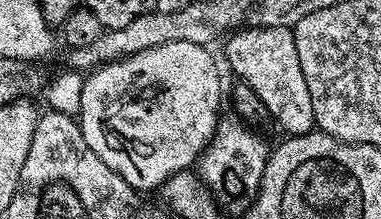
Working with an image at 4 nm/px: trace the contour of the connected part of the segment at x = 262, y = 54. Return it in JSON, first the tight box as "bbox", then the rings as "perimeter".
{"bbox":[224,25,316,136],"perimeter":[[[248,25],[245,31],[229,37],[224,55],[228,58],[229,69],[240,78],[243,86],[256,94],[263,110],[272,114],[285,136],[305,135],[316,127],[310,89],[306,89],[306,77],[302,77],[302,64],[298,62],[298,49],[289,28]]]}

